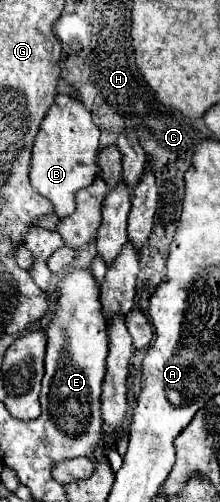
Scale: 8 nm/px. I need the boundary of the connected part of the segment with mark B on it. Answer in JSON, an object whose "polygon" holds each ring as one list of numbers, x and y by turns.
{"polygon":[[57,94,33,142,29,180,41,196,51,200,59,218,71,216,75,212,75,194,95,180,97,152,99,128,91,120,91,110,69,94]]}

